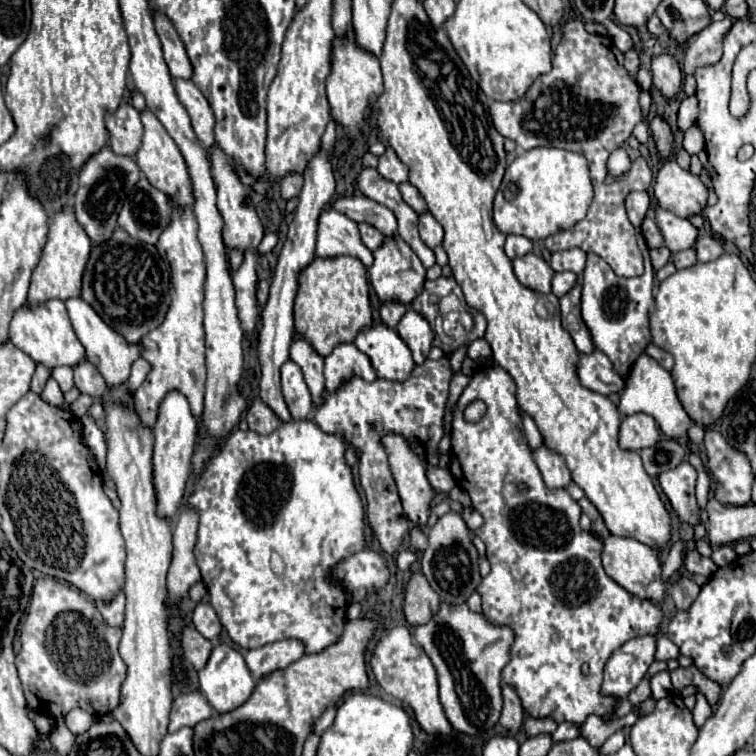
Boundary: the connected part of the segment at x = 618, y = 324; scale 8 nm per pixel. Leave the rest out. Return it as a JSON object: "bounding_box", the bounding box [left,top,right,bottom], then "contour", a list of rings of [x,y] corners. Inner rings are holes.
{"bounding_box":[581,192,653,378],"contour":[[[631,192],[627,196],[627,214],[629,220],[633,222],[636,230],[636,239],[639,249],[644,259],[643,276],[637,278],[619,278],[611,266],[597,254],[587,256],[587,266],[583,274],[583,298],[581,298],[581,314],[591,330],[593,342],[597,350],[607,354],[615,366],[615,370],[625,378],[633,366],[633,362],[643,354],[645,346],[651,342],[651,332],[649,332],[649,306],[653,302],[653,268],[651,268],[651,259],[649,247],[647,246],[643,235],[640,232],[643,219],[646,217],[650,207],[651,199],[649,194],[643,192]]]}

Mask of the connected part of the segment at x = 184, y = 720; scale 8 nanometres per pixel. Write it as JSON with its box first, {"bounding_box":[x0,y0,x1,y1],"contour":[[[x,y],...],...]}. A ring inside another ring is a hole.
{"bounding_box":[169,690,213,732],"contour":[[[199,690],[181,692],[173,700],[169,732],[177,732],[185,726],[197,726],[199,722],[203,722],[211,716],[213,716],[213,708]]]}

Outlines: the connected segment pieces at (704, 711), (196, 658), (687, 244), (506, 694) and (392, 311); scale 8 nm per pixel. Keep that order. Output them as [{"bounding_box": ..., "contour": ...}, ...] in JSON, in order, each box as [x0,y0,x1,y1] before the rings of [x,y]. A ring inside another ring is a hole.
[{"bounding_box":[693,692,713,726],"contour":[[[699,692],[699,694],[697,694],[697,704],[695,704],[695,708],[693,708],[695,724],[697,724],[697,726],[703,726],[703,722],[705,722],[711,714],[713,714],[711,704],[709,704],[709,702],[707,702],[707,698]]]},{"bounding_box":[181,626,213,670],"contour":[[[193,626],[185,628],[181,642],[183,642],[183,658],[185,658],[185,662],[189,666],[193,666],[195,670],[201,670],[207,664],[209,656],[211,656],[213,642],[203,638]]]},{"bounding_box":[657,208,699,254],"contour":[[[657,208],[657,226],[665,238],[665,246],[675,254],[687,248],[693,248],[697,238],[699,238],[699,230],[683,218],[677,218],[675,214]]]},{"bounding_box":[499,682,525,734],"contour":[[[505,682],[501,684],[503,688],[503,712],[501,712],[501,720],[499,724],[509,730],[511,734],[517,734],[523,726],[523,718],[525,718],[525,712],[523,712],[523,706],[521,706],[521,700],[519,696],[515,694],[515,690],[511,686],[507,686]]]},{"bounding_box":[381,302,409,328],"contour":[[[391,302],[391,304],[383,304],[381,306],[381,322],[389,328],[395,328],[399,324],[399,320],[403,318],[403,314],[407,312],[409,306],[403,306],[399,302]]]}]

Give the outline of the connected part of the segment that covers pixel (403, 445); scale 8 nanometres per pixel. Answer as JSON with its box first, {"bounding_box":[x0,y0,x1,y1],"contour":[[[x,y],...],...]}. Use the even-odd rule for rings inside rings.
{"bounding_box":[383,434,435,526],"contour":[[[389,434],[383,438],[383,444],[389,454],[391,472],[397,482],[405,514],[415,526],[425,526],[435,492],[427,482],[423,464],[419,462],[419,458],[415,458],[403,436]]]}

